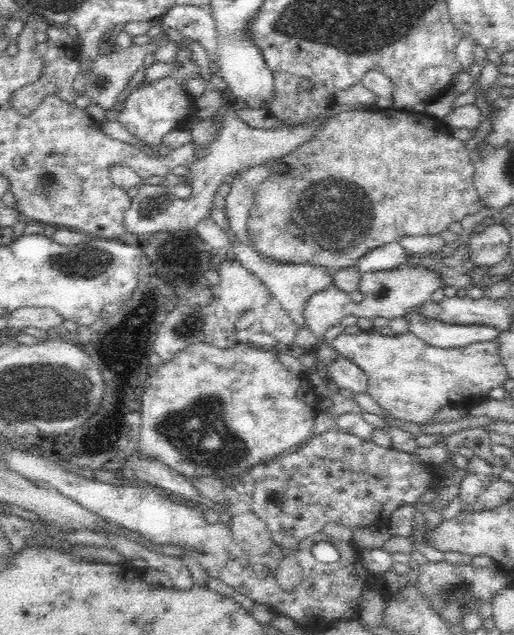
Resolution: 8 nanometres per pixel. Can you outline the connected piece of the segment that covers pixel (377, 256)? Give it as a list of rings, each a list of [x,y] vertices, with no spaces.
[[[400,241],[383,244],[367,252],[355,264],[362,273],[376,272],[380,270],[394,270],[400,266],[411,266],[406,251],[400,245]]]

